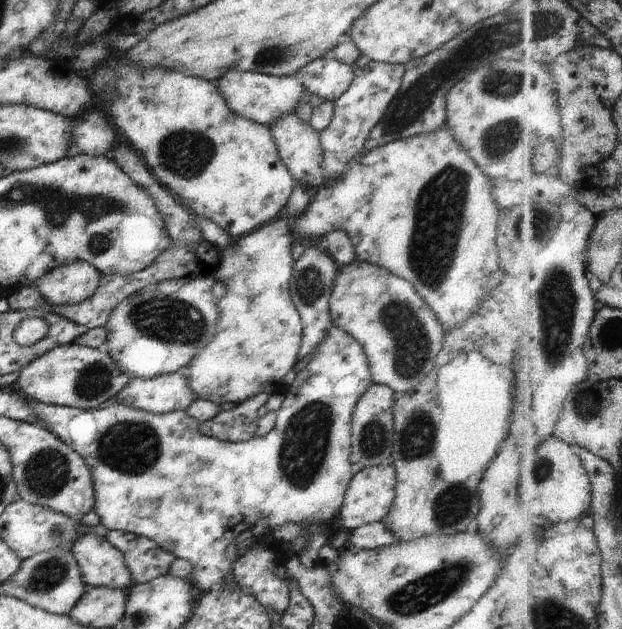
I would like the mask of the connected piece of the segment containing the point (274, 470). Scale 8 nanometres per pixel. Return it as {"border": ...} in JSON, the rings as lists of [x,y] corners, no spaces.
{"border":[[[332,326],[326,338],[315,348],[311,361],[300,371],[291,386],[285,387],[285,399],[281,407],[277,410],[277,419],[274,428],[264,436],[252,437],[247,441],[231,443],[219,441],[217,438],[203,435],[199,431],[199,422],[188,416],[184,410],[176,410],[171,413],[155,415],[130,407],[128,404],[107,403],[102,409],[75,409],[74,407],[61,407],[58,405],[47,405],[34,399],[28,400],[28,404],[35,410],[36,416],[41,418],[48,430],[52,431],[64,444],[72,447],[85,461],[90,469],[95,505],[93,510],[100,517],[101,524],[109,531],[124,531],[134,533],[141,537],[153,540],[161,549],[172,553],[178,559],[184,559],[192,566],[190,571],[190,582],[196,586],[200,593],[206,593],[216,586],[225,582],[232,570],[232,561],[227,557],[226,549],[245,530],[257,529],[258,520],[269,518],[269,531],[275,526],[282,526],[284,522],[293,522],[302,527],[323,526],[334,516],[338,516],[344,495],[349,482],[354,475],[349,459],[351,449],[351,420],[353,406],[359,401],[360,395],[364,394],[371,385],[369,378],[369,366],[365,357],[362,345],[349,334]]]}

